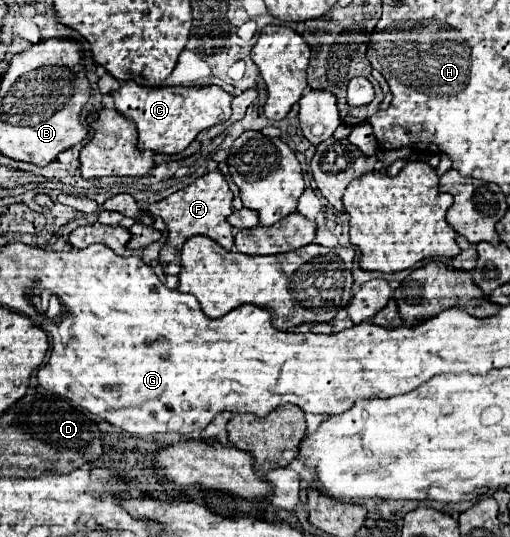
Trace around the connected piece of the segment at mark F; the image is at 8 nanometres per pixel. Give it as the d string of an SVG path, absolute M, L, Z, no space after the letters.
M219 170L207 172L187 188L177 190L169 198L151 204L149 212L161 216L163 222L167 224L171 246L183 246L187 238L195 234L203 234L219 242L225 250L233 250L233 228L227 222L227 216L233 212L233 192L229 190L227 178Z

